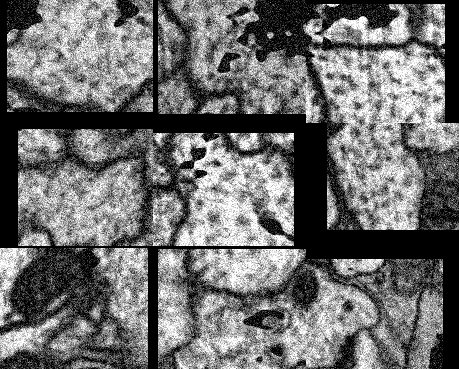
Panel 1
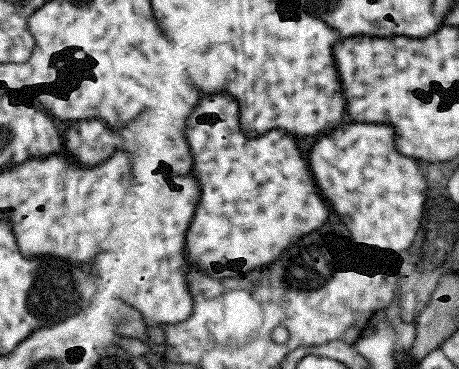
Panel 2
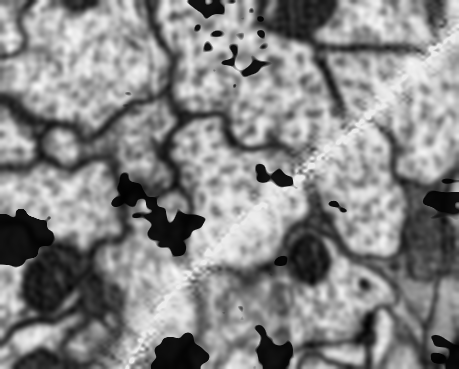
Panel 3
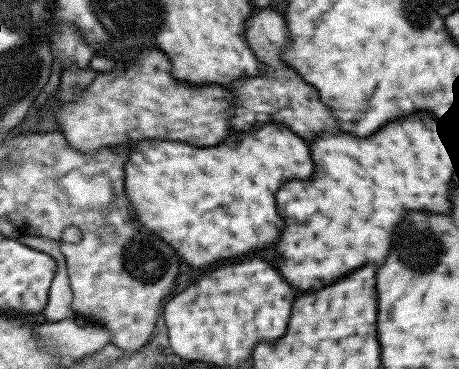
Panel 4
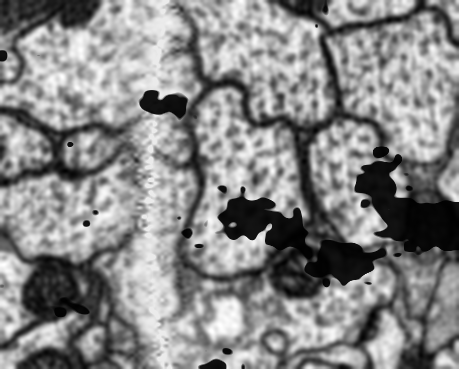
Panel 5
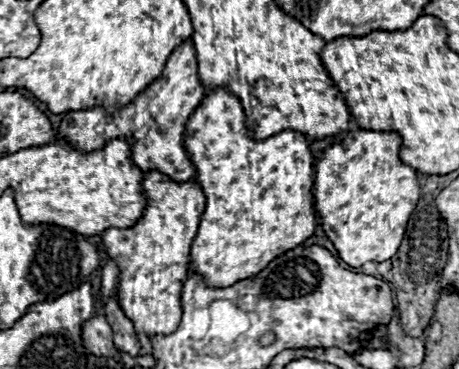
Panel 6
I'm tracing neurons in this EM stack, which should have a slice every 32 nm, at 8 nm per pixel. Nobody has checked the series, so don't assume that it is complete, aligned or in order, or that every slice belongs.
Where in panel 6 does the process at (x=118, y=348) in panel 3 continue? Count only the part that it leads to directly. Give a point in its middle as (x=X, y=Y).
(x=124, y=336)

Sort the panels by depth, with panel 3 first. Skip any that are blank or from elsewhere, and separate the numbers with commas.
3, 1, 4, 5, 2, 6

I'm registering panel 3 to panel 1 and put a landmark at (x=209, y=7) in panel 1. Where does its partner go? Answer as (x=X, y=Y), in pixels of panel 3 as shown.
(x=199, y=35)

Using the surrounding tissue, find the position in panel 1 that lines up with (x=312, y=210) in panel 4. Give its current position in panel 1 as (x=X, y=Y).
(x=271, y=93)

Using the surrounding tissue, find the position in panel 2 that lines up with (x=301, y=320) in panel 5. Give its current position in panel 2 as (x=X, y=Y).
(x=305, y=313)

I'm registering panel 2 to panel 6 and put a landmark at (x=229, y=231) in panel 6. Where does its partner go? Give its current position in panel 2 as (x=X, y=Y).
(x=230, y=217)

